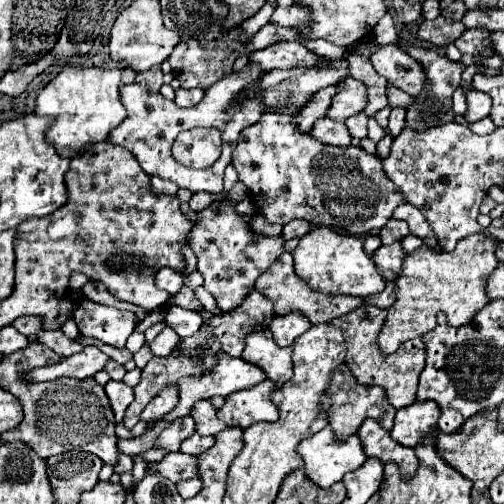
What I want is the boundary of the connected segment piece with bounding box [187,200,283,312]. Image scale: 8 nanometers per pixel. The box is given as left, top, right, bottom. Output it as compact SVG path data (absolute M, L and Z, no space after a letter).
M227 200L213 202L209 208L199 212L197 226L189 232L187 244L197 254L197 270L203 274L205 290L215 298L215 304L223 312L231 312L237 308L245 296L253 290L257 276L265 272L283 254L283 238L261 236L259 242L251 242L253 232L249 224L241 220L235 206Z

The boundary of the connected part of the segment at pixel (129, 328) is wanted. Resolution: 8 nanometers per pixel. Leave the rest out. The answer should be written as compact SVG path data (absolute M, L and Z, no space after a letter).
M91 300L77 302L73 318L81 336L97 338L115 348L125 348L125 342L137 324L133 312L109 308Z

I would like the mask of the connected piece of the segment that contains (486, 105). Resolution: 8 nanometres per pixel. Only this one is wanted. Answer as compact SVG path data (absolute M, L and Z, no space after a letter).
M479 90L467 92L467 114L465 114L467 122L477 122L489 116L489 110L491 110L491 98L485 92Z

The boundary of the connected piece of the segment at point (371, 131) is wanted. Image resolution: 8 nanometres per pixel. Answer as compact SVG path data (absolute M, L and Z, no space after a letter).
M373 116L369 117L368 121L368 138L373 140L373 142L378 143L386 135L385 130L383 130L378 124Z

